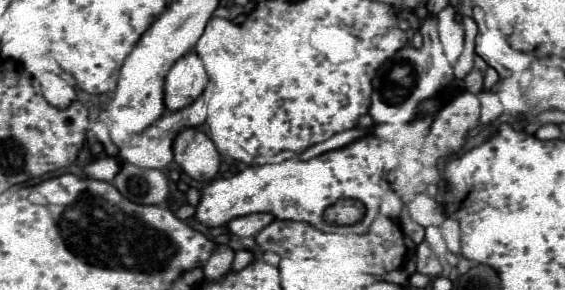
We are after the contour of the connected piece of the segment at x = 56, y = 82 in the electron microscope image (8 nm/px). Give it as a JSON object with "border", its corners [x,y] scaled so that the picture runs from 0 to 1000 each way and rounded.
{"border":[[[80,248],[69,262],[69,290],[73,290],[73,317],[80,331],[80,345],[97,366],[97,372],[119,372],[126,366],[126,352],[136,345],[136,317],[129,297],[122,297],[115,276],[108,276],[101,255],[94,248]]]}

